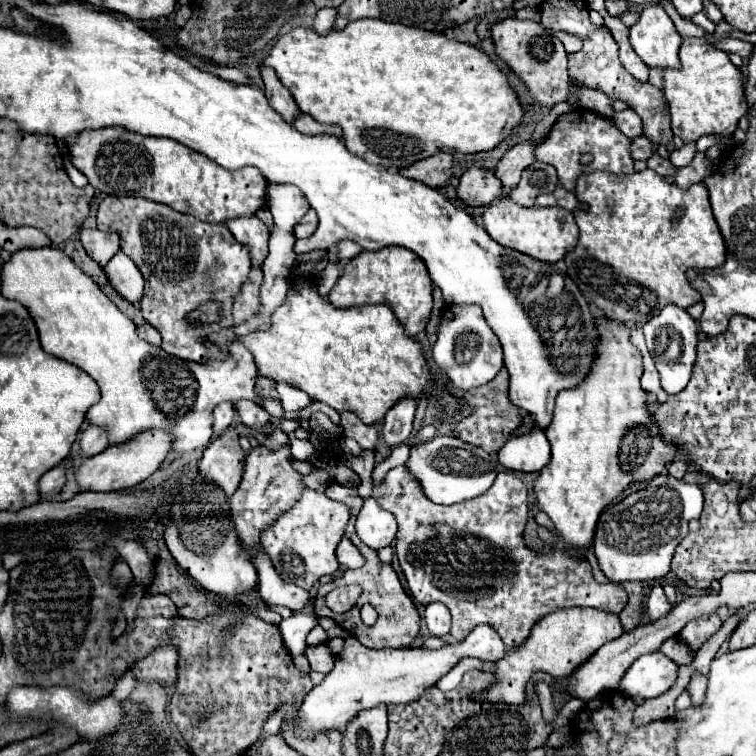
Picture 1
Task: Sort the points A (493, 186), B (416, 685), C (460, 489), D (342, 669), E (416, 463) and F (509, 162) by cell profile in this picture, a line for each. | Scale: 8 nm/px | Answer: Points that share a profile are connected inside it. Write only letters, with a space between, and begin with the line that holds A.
A
B D
C E
F

